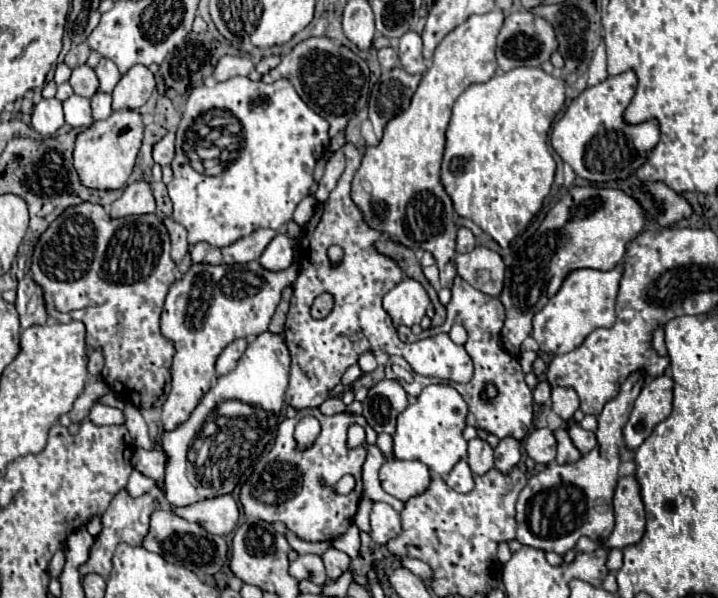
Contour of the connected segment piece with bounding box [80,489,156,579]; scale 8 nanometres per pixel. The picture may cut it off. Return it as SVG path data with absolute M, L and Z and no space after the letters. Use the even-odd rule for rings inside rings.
M122 489L112 501L110 501L110 507L104 511L102 515L102 531L100 535L96 537L92 549L90 549L90 559L80 567L80 573L82 577L88 575L88 573L98 573L102 575L104 579L110 577L110 571L112 571L112 555L114 555L114 549L120 541L128 543L128 545L142 545L144 537L148 535L148 529L150 529L150 515L154 511L154 499L152 495L140 495L140 497L130 497L126 489Z

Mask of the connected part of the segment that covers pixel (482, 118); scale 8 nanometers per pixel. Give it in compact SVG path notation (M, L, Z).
M518 67L518 69L512 69L508 73L500 73L500 75L494 75L490 81L486 83L474 83L470 85L454 103L454 111L452 111L452 119L450 119L450 125L448 125L448 131L446 131L446 151L444 151L444 161L442 161L442 185L446 189L446 193L452 197L454 201L454 211L460 215L460 217L466 217L466 219L472 219L478 227L482 227L484 233L488 233L500 247L508 247L510 241L526 229L526 225L532 221L532 217L540 211L542 203L544 203L544 197L550 193L550 187L554 183L554 171L556 171L556 163L554 157L549 150L548 138L550 131L550 125L556 117L556 113L562 109L564 105L564 81L562 79L556 79L552 75L548 75L546 71L542 71L540 67Z

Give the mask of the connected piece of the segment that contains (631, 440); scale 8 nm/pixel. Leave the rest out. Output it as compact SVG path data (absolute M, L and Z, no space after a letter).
M656 377L646 383L642 393L638 395L632 415L624 425L624 441L630 451L638 449L652 433L652 429L670 415L672 411L672 379Z

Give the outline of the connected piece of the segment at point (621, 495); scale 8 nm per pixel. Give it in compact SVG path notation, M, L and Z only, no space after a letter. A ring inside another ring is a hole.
M634 477L618 479L616 493L614 493L614 513L616 525L610 537L606 539L606 549L622 549L628 545L636 545L646 529L646 515L644 503L640 499L640 487Z

